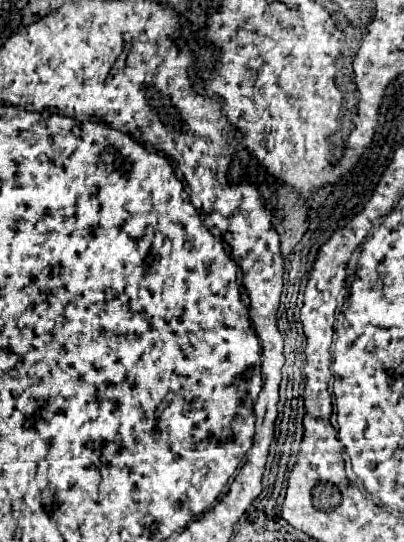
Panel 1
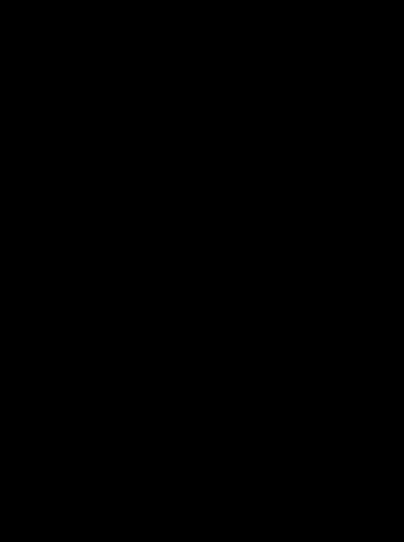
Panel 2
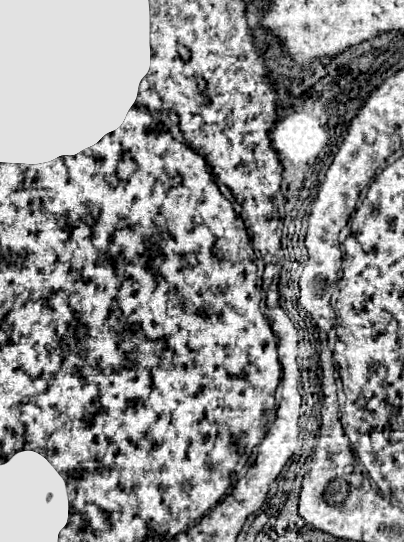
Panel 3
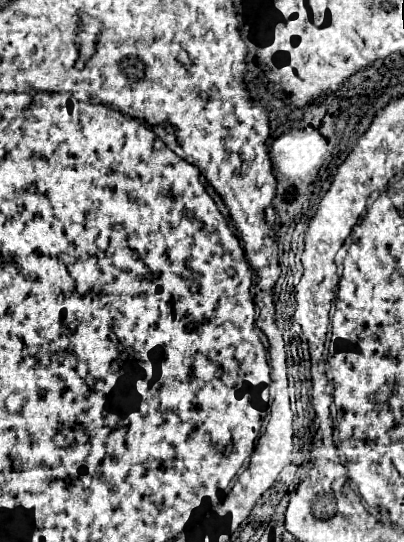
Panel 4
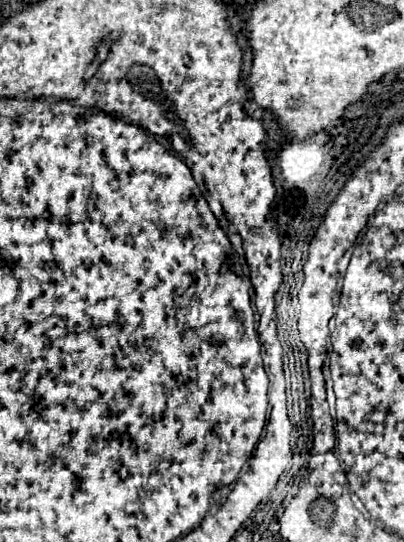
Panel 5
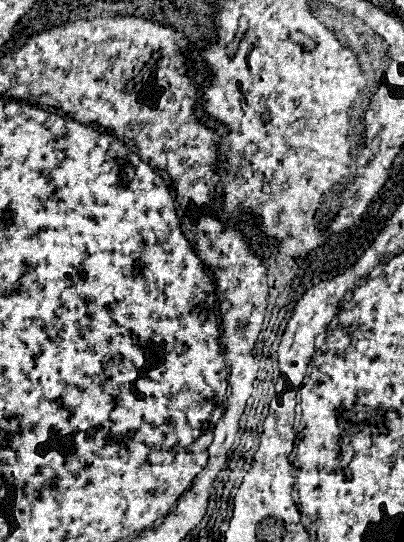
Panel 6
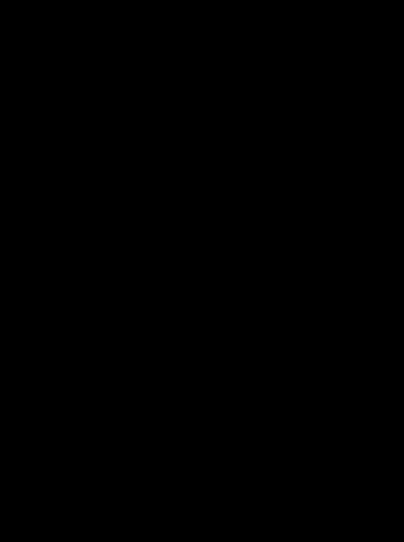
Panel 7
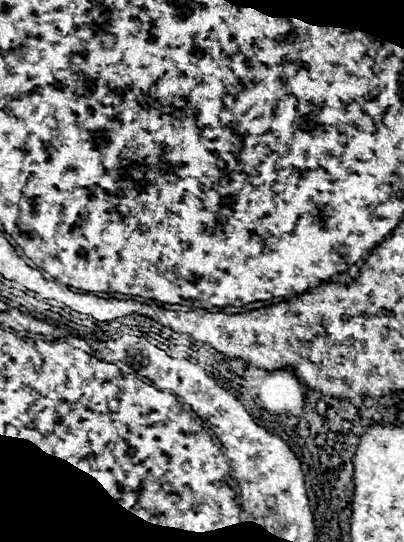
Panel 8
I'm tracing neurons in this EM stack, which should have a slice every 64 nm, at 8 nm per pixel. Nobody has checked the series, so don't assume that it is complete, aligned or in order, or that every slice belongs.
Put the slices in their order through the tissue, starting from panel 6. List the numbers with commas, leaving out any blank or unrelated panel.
6, 1, 5, 4, 3, 8

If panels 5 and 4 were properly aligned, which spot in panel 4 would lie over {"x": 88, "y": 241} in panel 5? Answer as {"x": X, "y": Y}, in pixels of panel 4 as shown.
{"x": 86, "y": 237}

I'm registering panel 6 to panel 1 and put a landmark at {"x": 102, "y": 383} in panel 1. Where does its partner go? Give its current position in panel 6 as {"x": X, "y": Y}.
{"x": 68, "y": 385}

